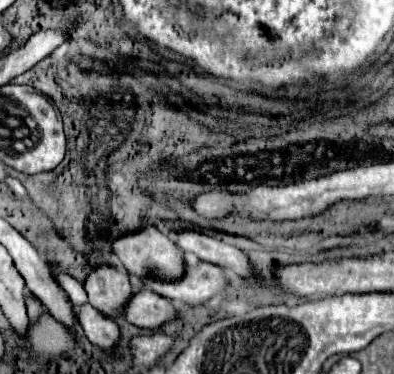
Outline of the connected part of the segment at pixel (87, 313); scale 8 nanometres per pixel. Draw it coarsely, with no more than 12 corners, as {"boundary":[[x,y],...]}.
{"boundary":[[73,307],[77,325],[93,345],[111,349],[119,339],[117,323],[93,309]]}

